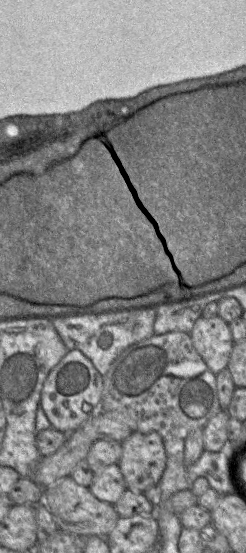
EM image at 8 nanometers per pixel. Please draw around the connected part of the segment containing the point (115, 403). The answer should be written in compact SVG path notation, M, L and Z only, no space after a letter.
M169 332L125 349L103 376L102 401L98 411L119 412L135 421L135 432L158 433L162 438L174 436L185 440L190 433L204 429L207 422L221 410L216 375L209 370L195 350L191 337L183 332Z

